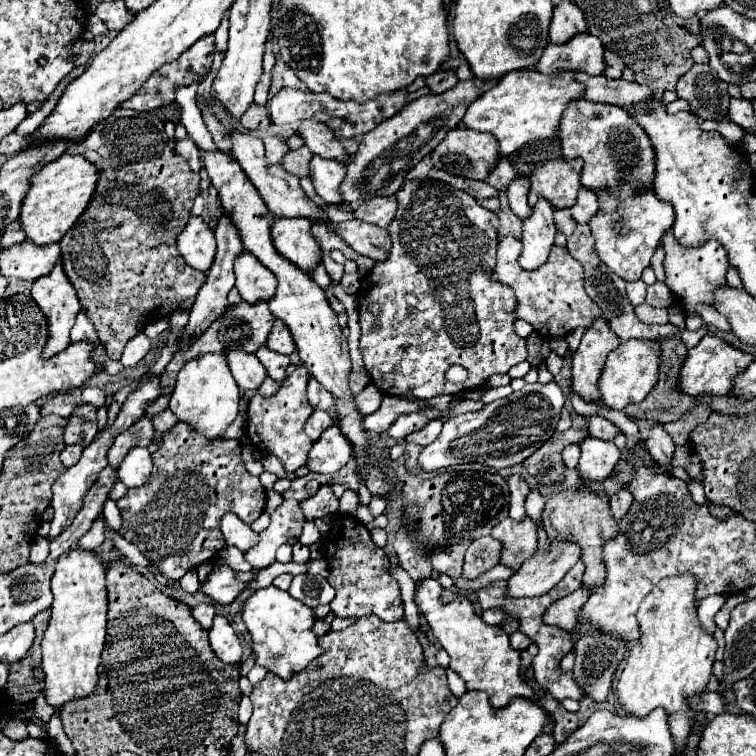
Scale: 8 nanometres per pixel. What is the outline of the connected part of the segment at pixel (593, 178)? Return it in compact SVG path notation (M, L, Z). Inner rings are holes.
M573 102L567 106L563 118L561 118L561 146L563 146L563 158L583 160L583 172L581 172L581 182L589 190L605 190L605 188L615 188L619 182L631 182L637 190L653 190L655 184L655 150L651 150L651 140L639 126L635 126L635 120L631 114L619 106L613 104L599 104L599 102Z

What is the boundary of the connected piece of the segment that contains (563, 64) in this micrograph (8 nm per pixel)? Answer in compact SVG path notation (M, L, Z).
M587 32L573 36L567 44L555 46L547 44L543 56L537 64L537 70L543 74L559 74L559 72L585 72L591 76L599 76L605 70L603 62L603 44L597 36Z

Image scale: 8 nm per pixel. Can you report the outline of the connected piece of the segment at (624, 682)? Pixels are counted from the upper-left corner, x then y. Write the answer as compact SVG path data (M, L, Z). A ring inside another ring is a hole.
M683 574L683 576L671 576L671 578L663 578L641 602L637 618L639 618L639 642L637 646L631 648L625 670L617 682L617 694L621 700L621 706L627 714L631 716L639 716L645 718L651 710L655 708L665 708L669 714L669 726L675 738L675 746L681 750L681 746L687 744L691 726L693 726L693 710L687 704L687 698L691 694L703 692L705 684L711 678L711 668L715 662L715 650L717 650L717 642L713 638L713 634L709 634L697 620L697 602L695 602L695 590L697 590L697 582L693 574Z

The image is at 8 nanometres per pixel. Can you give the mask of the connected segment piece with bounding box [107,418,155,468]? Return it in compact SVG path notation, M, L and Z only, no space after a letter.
M141 418L139 422L135 422L129 430L125 430L123 434L115 436L115 442L109 450L109 466L119 466L119 462L123 462L123 458L127 456L127 450L135 448L135 446L149 446L155 438L155 428L151 424L149 418Z

